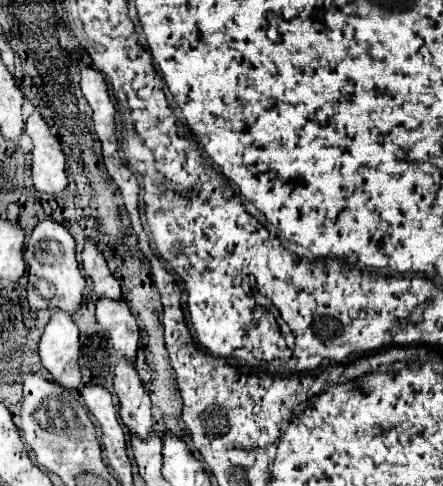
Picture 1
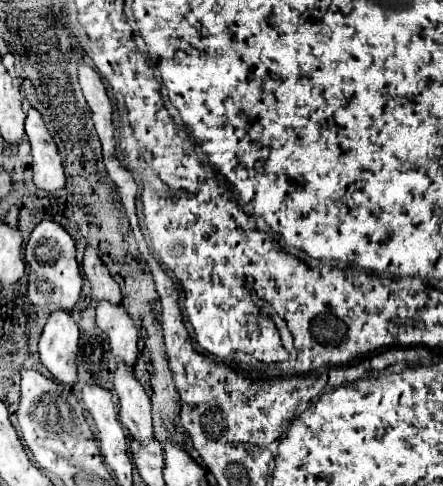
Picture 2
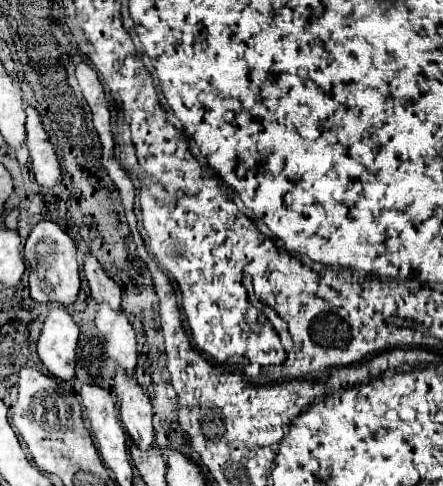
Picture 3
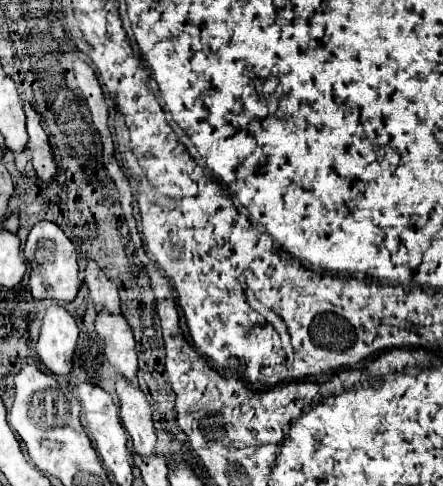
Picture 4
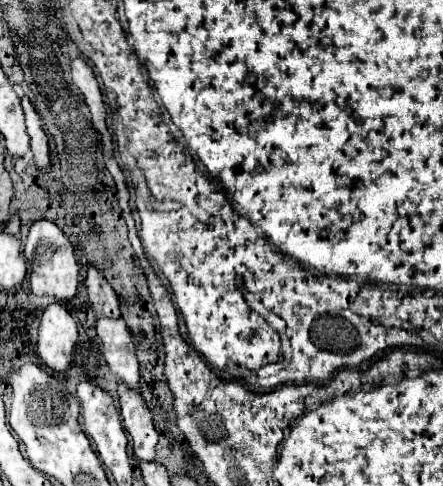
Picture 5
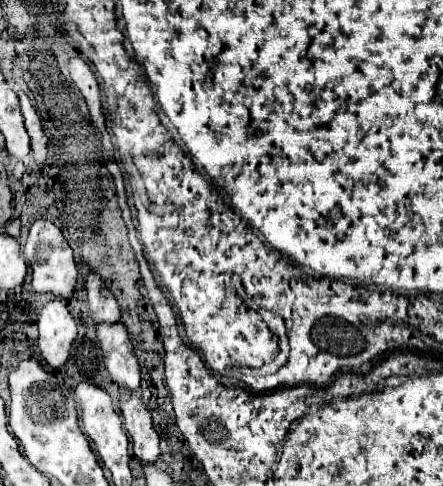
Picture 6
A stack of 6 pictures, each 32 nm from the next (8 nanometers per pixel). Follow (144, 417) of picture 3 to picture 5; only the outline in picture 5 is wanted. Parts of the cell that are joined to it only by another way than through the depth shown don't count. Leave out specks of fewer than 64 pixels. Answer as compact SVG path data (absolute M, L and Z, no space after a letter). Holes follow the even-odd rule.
M118 384L118 402L122 424L134 442L134 454L142 460L154 460L158 432L154 430L152 414L144 396L138 390L128 388L128 384Z

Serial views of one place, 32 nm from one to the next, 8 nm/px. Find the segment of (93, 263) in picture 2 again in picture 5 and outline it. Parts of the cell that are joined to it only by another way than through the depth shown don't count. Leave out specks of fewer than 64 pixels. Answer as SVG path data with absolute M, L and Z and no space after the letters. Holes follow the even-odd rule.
M88 266L86 274L86 288L90 296L90 308L96 316L120 316L120 300L116 290L108 284L108 280L102 276L102 272L96 266Z

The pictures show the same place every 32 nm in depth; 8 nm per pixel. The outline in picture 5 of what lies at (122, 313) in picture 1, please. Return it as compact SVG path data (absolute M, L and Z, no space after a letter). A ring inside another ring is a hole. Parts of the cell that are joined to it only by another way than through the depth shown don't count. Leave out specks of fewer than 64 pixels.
M98 318L96 320L96 332L102 340L102 354L112 370L112 374L118 376L118 380L126 382L130 388L138 386L140 370L138 360L134 352L134 340L132 334L122 318Z

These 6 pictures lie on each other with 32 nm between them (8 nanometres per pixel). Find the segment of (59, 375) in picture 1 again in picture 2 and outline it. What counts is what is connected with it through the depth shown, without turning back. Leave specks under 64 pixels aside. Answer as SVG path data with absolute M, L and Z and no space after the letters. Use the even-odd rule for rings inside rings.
M54 310L38 342L38 354L50 374L68 386L78 382L78 326L64 310Z

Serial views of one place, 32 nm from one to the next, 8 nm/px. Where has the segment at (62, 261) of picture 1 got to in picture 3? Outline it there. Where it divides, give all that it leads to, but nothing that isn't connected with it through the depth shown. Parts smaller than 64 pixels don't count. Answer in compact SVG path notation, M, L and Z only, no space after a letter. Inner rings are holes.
M42 220L34 226L24 246L24 258L30 266L30 298L34 302L38 304L54 302L60 306L70 306L76 302L82 282L76 262L76 246L74 240L56 222Z

